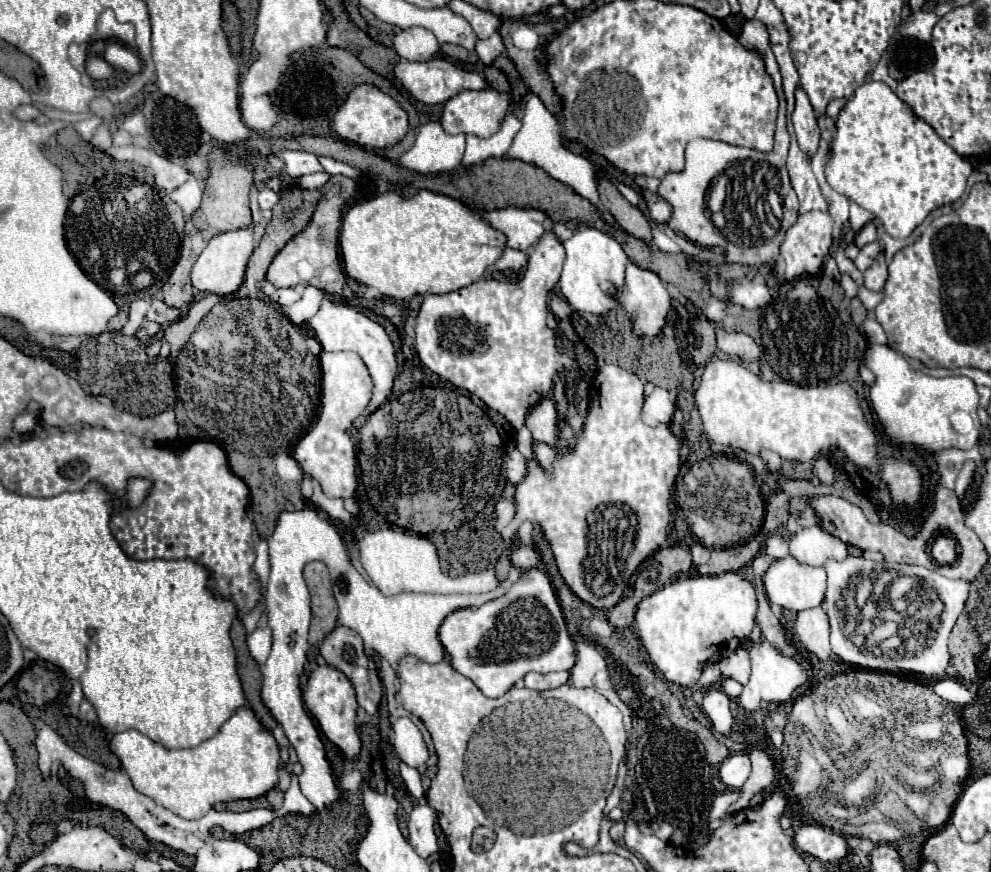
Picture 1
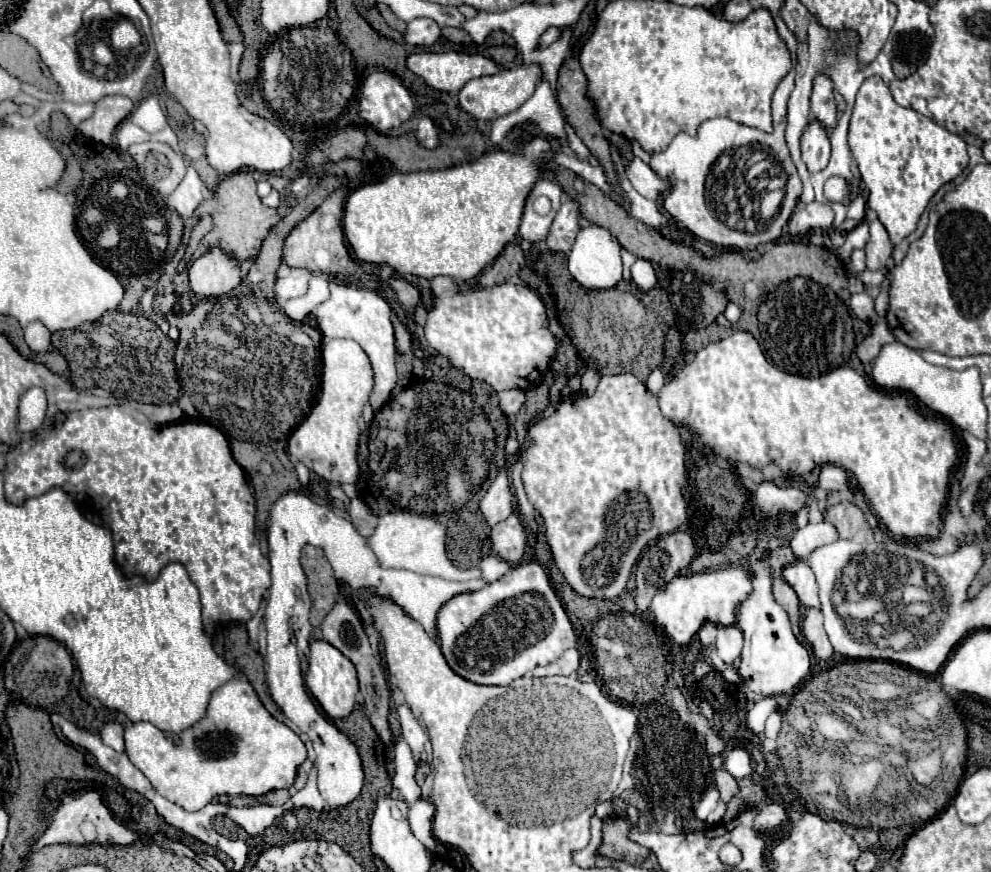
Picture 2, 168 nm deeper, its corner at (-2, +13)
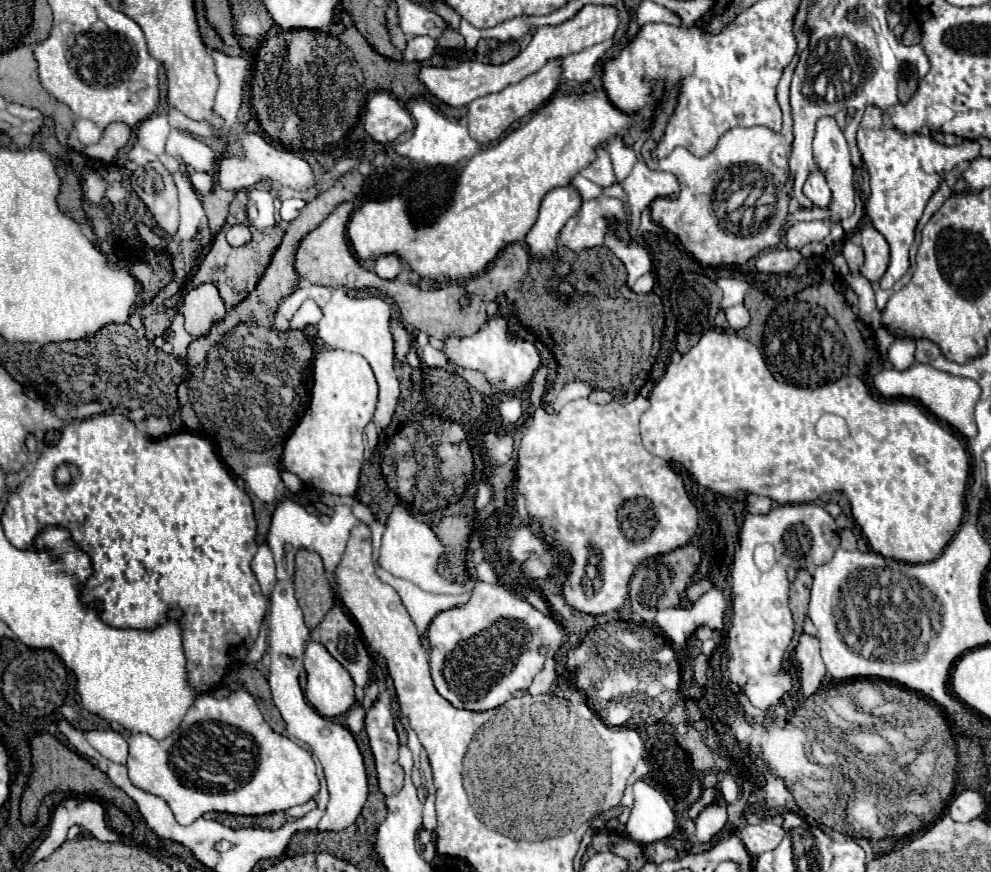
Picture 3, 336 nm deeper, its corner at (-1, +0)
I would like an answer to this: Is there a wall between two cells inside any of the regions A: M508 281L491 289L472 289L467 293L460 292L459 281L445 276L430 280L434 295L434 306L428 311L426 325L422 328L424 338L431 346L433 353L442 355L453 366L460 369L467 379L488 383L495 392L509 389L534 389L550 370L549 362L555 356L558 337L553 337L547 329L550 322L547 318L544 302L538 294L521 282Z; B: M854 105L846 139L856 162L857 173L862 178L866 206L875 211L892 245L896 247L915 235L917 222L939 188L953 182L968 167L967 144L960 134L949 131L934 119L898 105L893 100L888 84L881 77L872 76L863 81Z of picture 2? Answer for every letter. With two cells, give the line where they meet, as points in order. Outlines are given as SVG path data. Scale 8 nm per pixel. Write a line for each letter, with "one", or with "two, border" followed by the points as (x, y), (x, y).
A: one
B: one

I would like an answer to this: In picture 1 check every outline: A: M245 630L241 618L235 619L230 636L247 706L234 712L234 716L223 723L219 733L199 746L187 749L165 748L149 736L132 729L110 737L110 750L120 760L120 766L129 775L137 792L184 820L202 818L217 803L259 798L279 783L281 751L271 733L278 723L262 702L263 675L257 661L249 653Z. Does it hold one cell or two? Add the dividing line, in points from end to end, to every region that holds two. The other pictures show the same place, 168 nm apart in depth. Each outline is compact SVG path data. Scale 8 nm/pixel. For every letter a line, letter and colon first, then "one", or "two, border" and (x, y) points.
A: two, border (247, 705), (258, 721), (270, 731)

